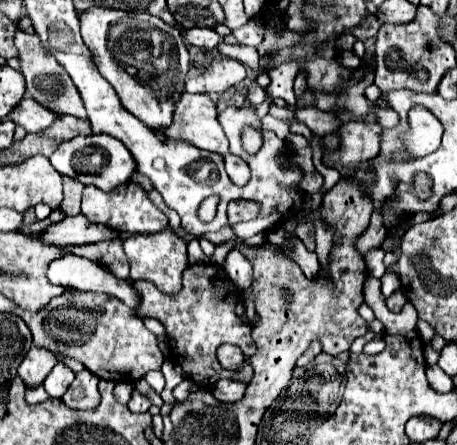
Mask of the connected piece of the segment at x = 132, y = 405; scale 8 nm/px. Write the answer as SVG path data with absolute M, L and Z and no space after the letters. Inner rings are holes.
M134 387L134 390L132 392L132 398L128 403L128 408L131 410L131 412L134 413L144 413L149 410L149 400L145 398L145 396L141 396L137 389Z

